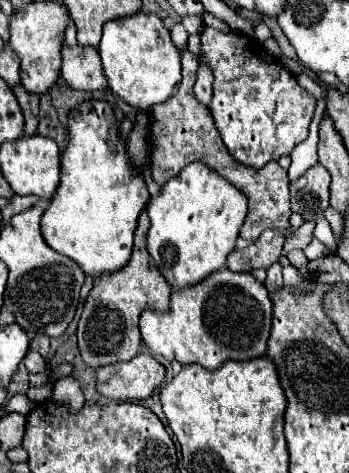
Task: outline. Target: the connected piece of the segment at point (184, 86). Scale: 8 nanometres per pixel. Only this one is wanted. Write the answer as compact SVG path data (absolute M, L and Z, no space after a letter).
M189 51L181 53L181 67L183 67L183 79L179 83L177 93L161 103L151 107L151 163L153 163L153 179L163 185L169 177L179 175L179 171L193 161L201 161L215 169L219 175L223 175L227 181L231 181L235 187L239 187L247 199L249 199L249 213L245 217L245 225L241 227L241 237L247 241L255 241L263 229L277 229L285 233L285 237L293 237L295 229L291 229L289 217L291 217L291 205L289 205L289 189L287 189L287 171L279 167L277 161L267 163L267 167L255 169L245 167L239 161L231 157L227 151L213 117L209 113L209 107L197 101L193 93L195 83L195 71L197 71L197 59Z

